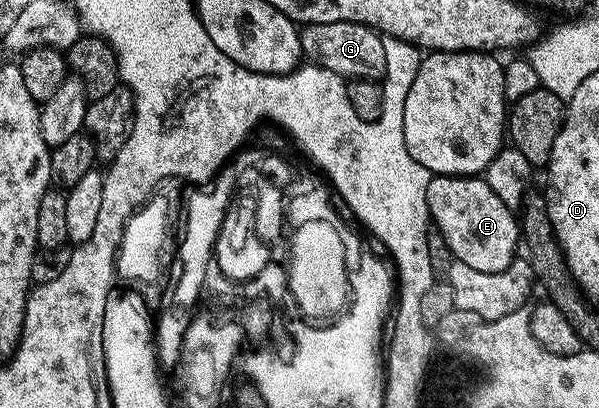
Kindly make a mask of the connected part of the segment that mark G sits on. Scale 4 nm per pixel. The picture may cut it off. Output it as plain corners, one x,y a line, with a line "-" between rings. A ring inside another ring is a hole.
355,20
306,25
299,33
299,41
308,61
333,70
338,76
379,82
387,75
384,37
376,29

